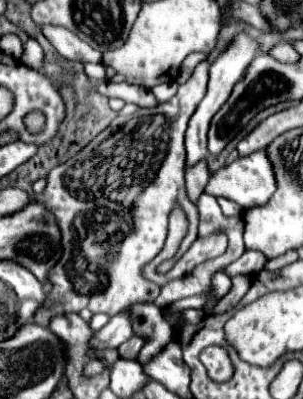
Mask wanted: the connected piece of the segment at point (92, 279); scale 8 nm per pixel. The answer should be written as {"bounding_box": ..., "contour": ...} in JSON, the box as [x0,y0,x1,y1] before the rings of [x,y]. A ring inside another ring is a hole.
{"bounding_box":[34,61,208,327],"contour":[[[208,61],[200,63],[194,69],[192,77],[184,85],[180,85],[178,93],[170,101],[150,109],[138,109],[134,115],[128,117],[118,115],[108,129],[104,129],[94,141],[90,141],[90,145],[86,145],[72,159],[50,171],[48,187],[40,195],[40,199],[52,209],[52,213],[56,213],[58,225],[62,229],[64,255],[50,273],[52,289],[48,291],[44,305],[38,309],[34,323],[48,327],[50,317],[64,313],[80,313],[84,307],[92,313],[116,315],[136,301],[154,301],[158,297],[160,285],[148,281],[142,275],[142,269],[164,247],[164,197],[176,199],[176,205],[180,205],[188,217],[188,233],[182,239],[182,247],[178,249],[178,253],[184,253],[198,237],[196,205],[188,201],[184,189],[184,133],[188,119],[192,117],[196,105],[202,101],[206,93],[206,83]],[[74,173],[88,173],[88,177],[82,177],[82,185],[76,185],[76,191],[72,191]]]}

